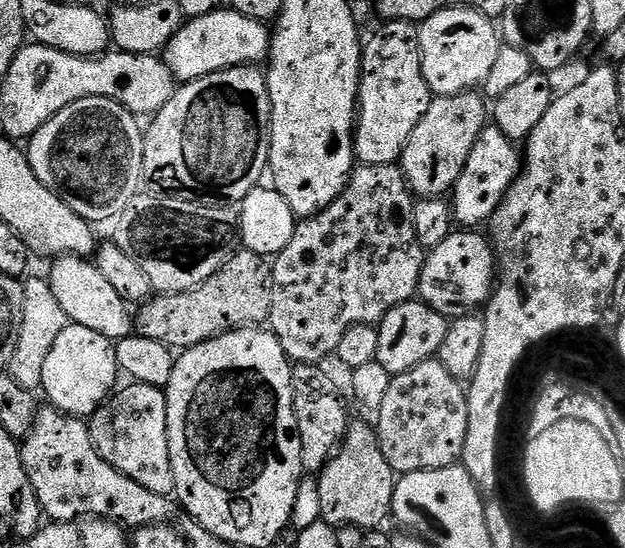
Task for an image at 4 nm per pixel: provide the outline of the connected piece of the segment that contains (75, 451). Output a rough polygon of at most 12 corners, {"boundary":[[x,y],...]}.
{"boundary":[[39,409],[20,449],[51,523],[180,514],[104,460],[89,425]]}

